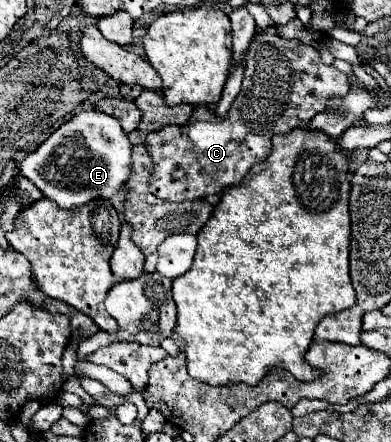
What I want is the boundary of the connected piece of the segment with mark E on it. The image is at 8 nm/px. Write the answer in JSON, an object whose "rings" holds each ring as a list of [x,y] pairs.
{"rings":[[[88,109],[76,113],[70,121],[62,123],[36,151],[30,151],[20,161],[20,173],[28,177],[44,197],[56,201],[62,209],[72,209],[76,205],[86,205],[94,199],[110,199],[118,189],[128,181],[132,169],[132,143],[124,129],[120,127],[120,119],[104,115],[102,111]]]}

